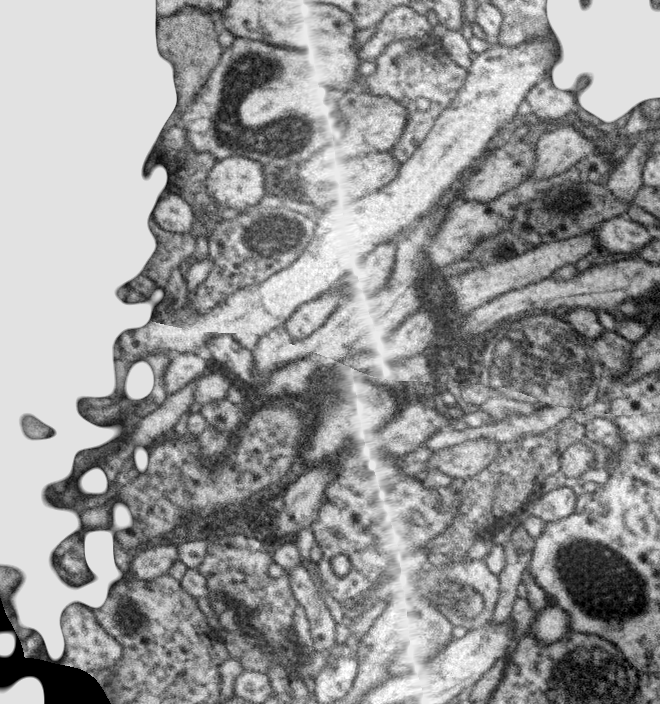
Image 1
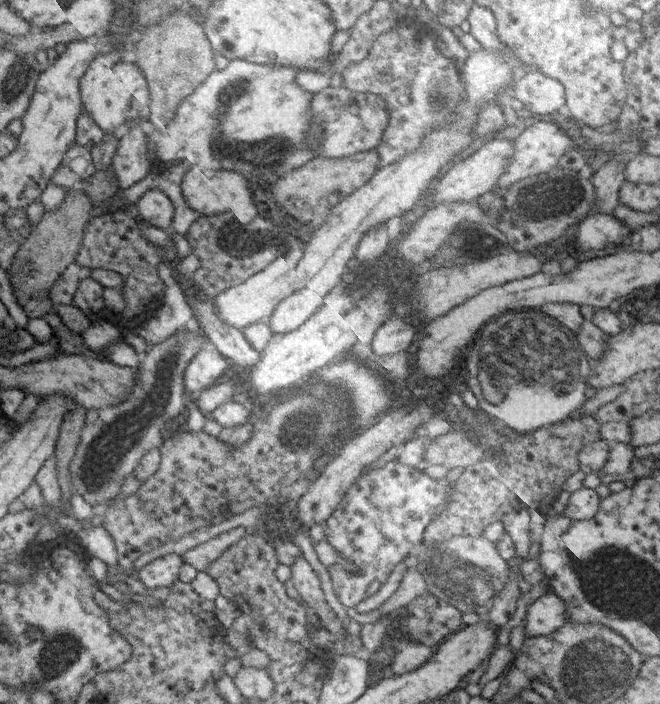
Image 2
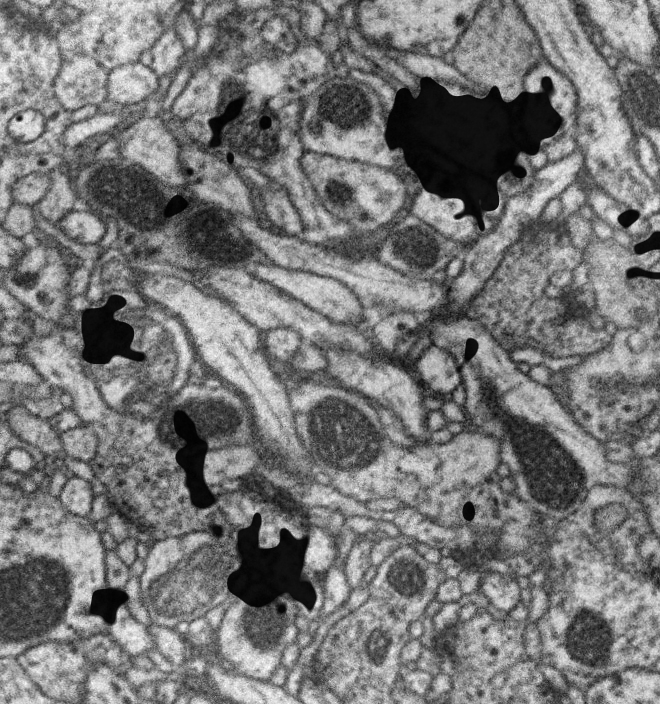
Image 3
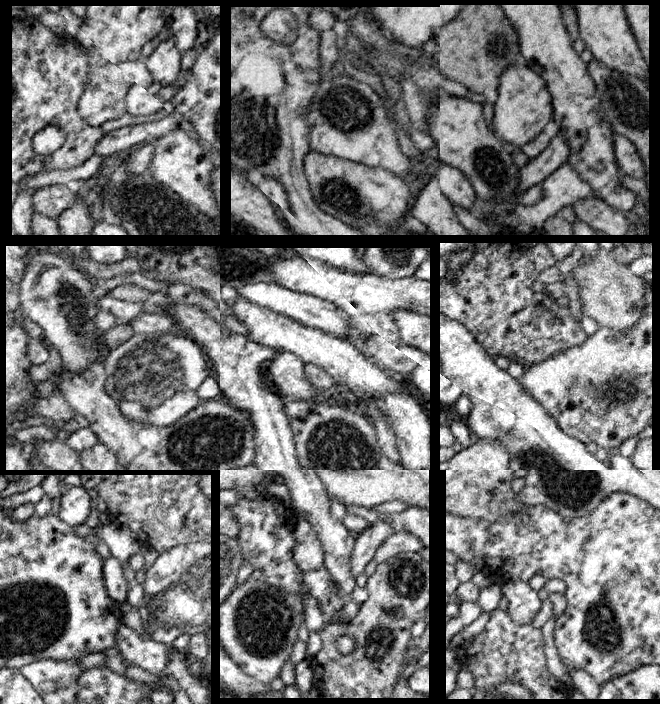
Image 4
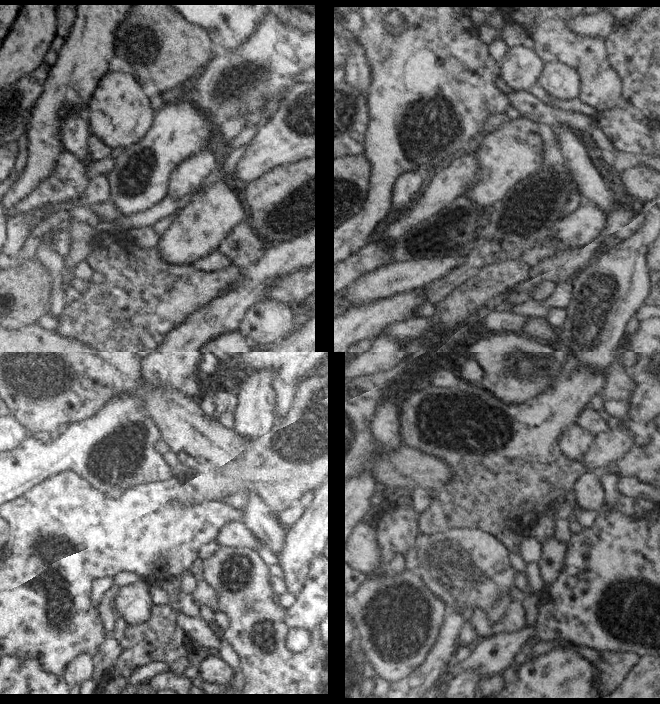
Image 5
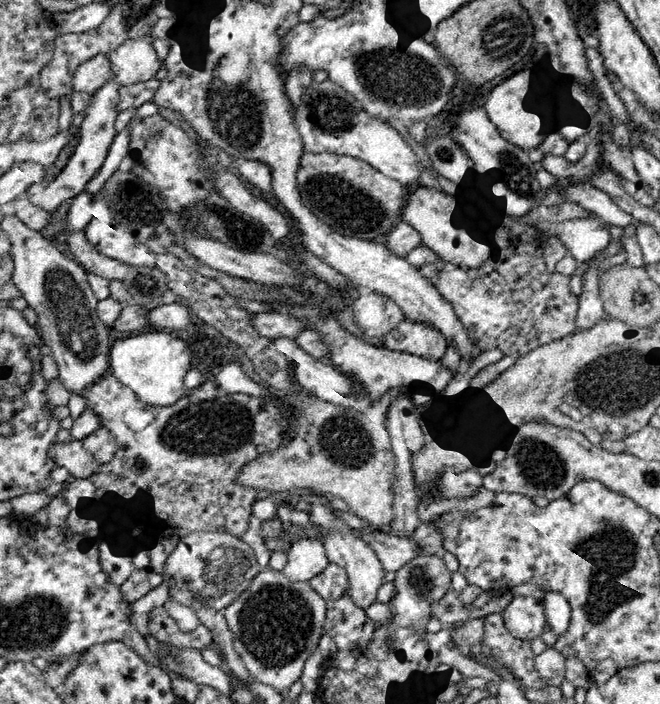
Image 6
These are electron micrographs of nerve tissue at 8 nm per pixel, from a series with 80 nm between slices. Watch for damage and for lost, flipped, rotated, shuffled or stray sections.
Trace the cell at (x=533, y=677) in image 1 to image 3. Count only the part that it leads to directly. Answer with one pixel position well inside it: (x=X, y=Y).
(x=60, y=669)

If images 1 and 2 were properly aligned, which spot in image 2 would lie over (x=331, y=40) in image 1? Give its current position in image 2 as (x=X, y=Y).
(x=321, y=36)

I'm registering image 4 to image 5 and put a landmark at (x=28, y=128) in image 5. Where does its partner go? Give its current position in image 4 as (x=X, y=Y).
(x=607, y=129)

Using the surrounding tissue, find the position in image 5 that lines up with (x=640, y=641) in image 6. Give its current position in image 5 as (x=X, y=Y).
(x=16, y=631)

